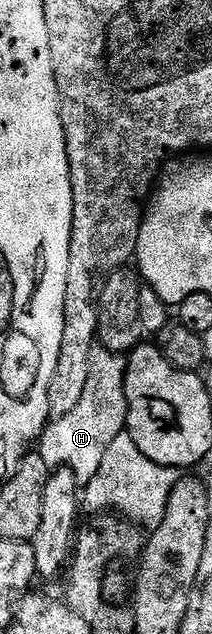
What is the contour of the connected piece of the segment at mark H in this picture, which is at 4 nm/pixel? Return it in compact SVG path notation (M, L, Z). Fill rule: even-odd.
M95 344L88 364L88 384L84 396L72 412L59 414L42 431L36 453L52 468L66 467L75 474L79 484L85 484L100 472L100 463L108 444L126 430L126 360L127 355L117 354Z

